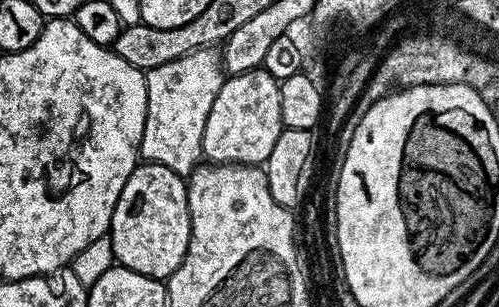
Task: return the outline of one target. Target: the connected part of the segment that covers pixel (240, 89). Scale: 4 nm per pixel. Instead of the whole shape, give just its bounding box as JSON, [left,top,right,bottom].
[201,69,283,165]

